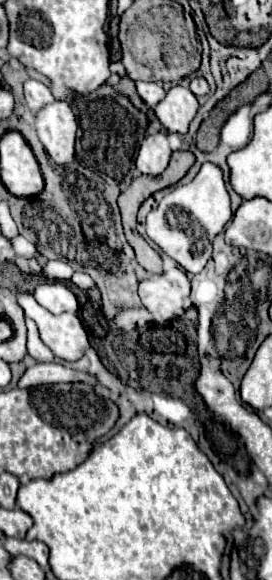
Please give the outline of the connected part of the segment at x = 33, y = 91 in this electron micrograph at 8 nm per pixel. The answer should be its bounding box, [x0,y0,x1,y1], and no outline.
[25,79,55,113]

